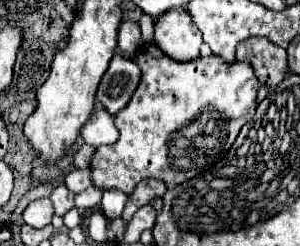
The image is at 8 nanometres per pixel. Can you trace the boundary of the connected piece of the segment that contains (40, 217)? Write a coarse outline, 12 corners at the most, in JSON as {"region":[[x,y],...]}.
{"region":[[49,198],[31,202],[23,222],[33,228],[51,224],[53,204]]}

